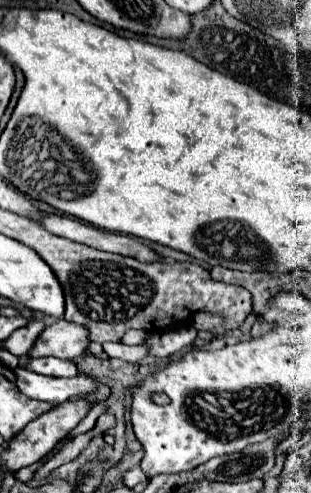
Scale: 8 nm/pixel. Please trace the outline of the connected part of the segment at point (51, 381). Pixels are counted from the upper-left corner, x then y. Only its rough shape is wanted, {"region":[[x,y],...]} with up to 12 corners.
{"region":[[16,368],[22,394],[62,404],[96,394],[96,382],[82,374],[52,378]]}

